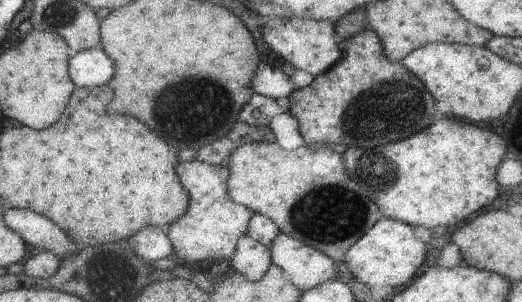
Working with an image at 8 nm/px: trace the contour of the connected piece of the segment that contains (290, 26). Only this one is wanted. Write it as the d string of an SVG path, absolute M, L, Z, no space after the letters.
M269 18L263 25L262 39L271 51L277 53L284 62L291 64L295 69L301 69L312 77L333 67L341 58L341 49L338 47L337 33L334 25L328 20L302 18Z

